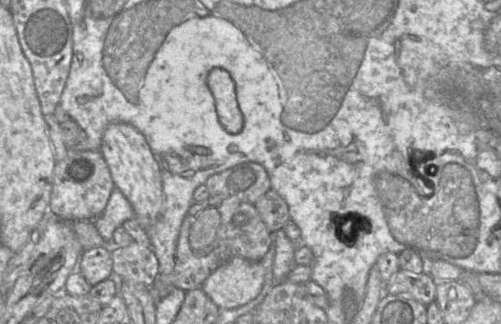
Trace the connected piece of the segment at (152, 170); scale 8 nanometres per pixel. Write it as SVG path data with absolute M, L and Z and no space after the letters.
M112 122L104 131L100 152L109 168L115 188L130 202L135 219L142 227L151 225L162 209L162 178L159 165L145 137L130 124Z

